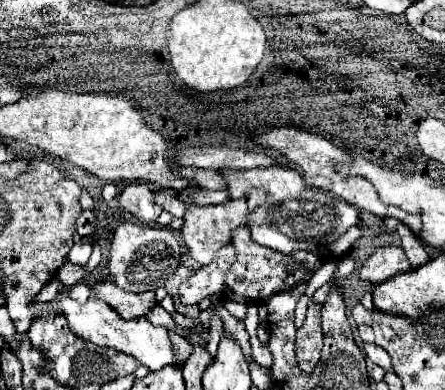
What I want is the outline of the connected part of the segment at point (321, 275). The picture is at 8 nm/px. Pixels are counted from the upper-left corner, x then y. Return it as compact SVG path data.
M334 260L325 262L310 278L305 294L311 297L314 292L325 283L333 280L337 269L337 262Z

